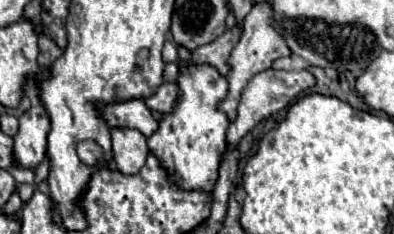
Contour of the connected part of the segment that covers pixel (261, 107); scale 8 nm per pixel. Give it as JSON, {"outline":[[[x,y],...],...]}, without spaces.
{"outline":[[[266,69],[262,73],[258,73],[256,77],[252,77],[252,81],[246,85],[240,105],[238,105],[238,115],[236,119],[230,123],[228,133],[226,133],[226,149],[234,149],[240,139],[254,127],[260,123],[260,119],[284,109],[294,97],[298,97],[302,91],[310,89],[314,85],[314,75],[308,71],[276,71],[276,69]]]}

